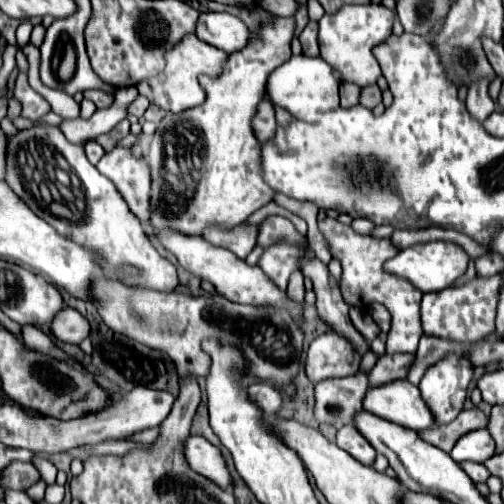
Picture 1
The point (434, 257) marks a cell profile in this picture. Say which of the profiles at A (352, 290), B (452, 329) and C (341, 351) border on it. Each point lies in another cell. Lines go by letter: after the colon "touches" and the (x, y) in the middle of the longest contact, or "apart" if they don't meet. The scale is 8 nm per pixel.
A: touches (400, 277)
B: touches (439, 290)
C: apart

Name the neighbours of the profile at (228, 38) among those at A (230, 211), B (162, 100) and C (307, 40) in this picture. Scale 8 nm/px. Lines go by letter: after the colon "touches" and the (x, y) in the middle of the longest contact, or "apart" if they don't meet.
A: touches (242, 47)
B: touches (211, 44)
C: apart

